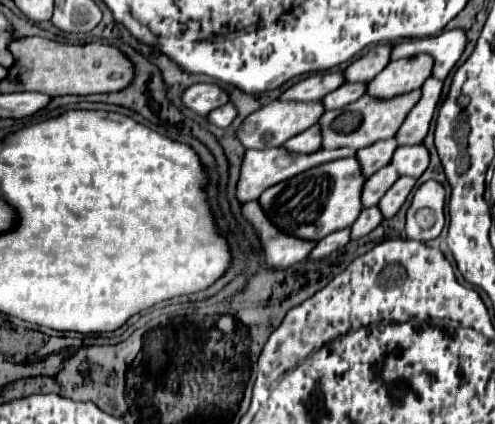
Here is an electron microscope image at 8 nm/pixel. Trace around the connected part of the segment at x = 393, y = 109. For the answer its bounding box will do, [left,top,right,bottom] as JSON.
[319,90,419,150]

